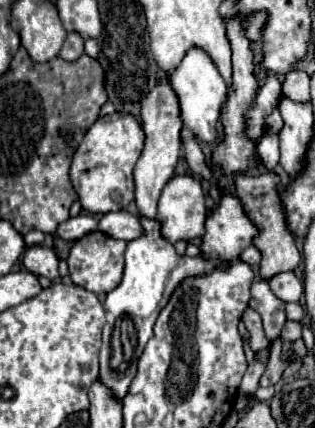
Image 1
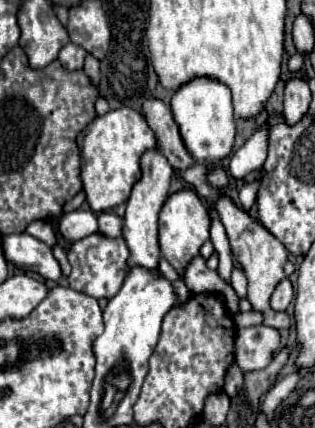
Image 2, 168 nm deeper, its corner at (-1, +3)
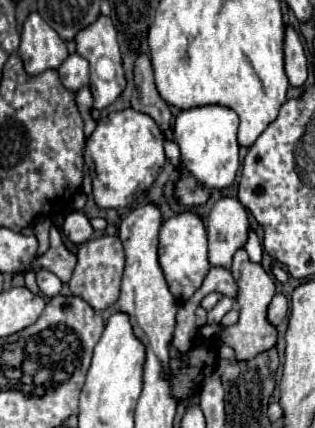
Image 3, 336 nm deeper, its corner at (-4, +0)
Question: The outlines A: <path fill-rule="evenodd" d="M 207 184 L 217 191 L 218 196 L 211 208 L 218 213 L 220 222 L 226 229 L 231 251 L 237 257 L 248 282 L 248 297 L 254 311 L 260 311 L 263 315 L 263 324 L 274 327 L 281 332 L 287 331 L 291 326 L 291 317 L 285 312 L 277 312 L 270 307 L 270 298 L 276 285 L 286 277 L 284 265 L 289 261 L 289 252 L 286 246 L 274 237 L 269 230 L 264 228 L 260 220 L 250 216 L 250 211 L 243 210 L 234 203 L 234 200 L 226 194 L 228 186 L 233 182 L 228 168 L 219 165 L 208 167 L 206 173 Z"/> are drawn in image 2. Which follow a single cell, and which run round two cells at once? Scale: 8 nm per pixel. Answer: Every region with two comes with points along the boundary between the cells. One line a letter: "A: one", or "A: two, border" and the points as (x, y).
A: one

